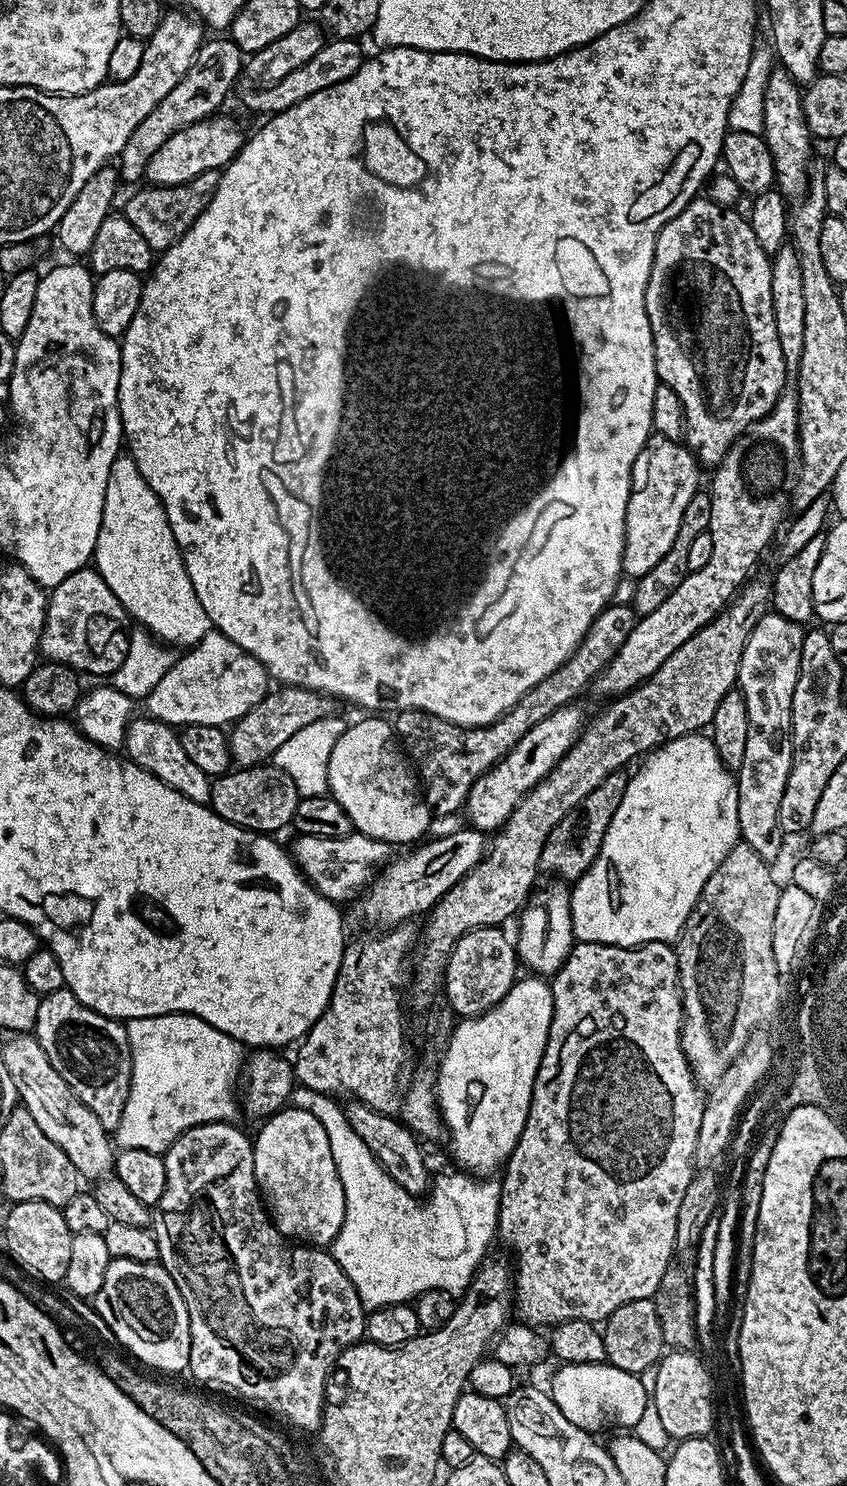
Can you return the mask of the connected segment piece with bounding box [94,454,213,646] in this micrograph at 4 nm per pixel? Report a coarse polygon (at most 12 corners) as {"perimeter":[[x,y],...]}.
{"perimeter":[[131,454],[106,478],[94,567],[165,645],[213,631]]}

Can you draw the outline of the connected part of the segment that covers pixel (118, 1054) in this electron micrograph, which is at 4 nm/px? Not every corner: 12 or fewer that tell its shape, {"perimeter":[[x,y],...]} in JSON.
{"perimeter":[[67,987],[34,1029],[50,1066],[115,1130],[132,1085],[128,1029]]}

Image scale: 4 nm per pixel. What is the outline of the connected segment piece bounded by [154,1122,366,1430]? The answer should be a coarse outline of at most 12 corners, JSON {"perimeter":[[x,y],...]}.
{"perimeter":[[253,1141],[167,1148],[159,1263],[187,1371],[296,1428],[366,1309],[273,1224]]}

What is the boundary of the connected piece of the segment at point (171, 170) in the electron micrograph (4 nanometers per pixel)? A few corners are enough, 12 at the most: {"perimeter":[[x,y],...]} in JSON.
{"perimeter":[[209,118],[169,138],[144,171],[149,185],[178,186],[222,170],[246,132]]}

